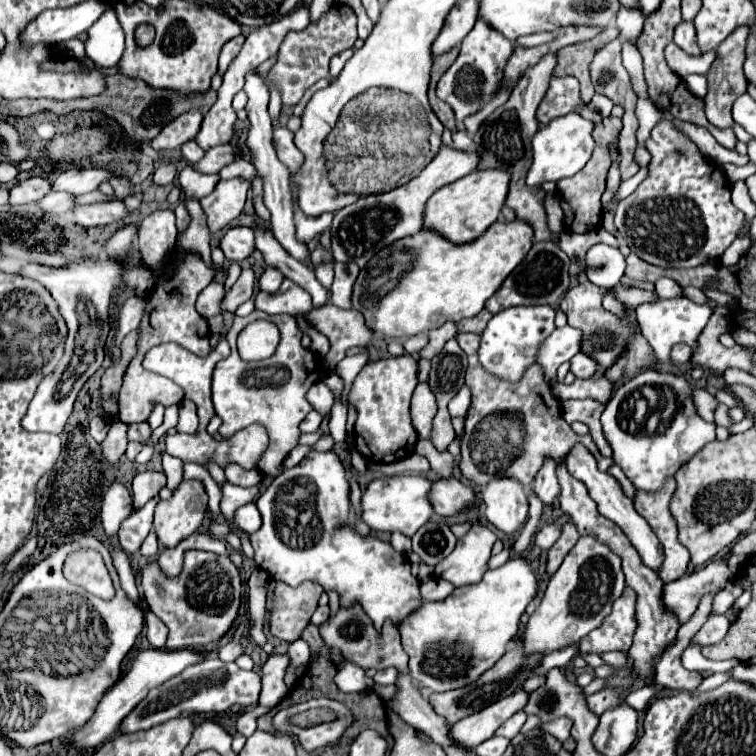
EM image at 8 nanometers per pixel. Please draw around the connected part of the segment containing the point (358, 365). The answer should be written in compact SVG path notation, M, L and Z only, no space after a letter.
M355 354L355 356L345 356L345 358L337 364L335 372L343 378L344 382L344 389L341 394L341 400L344 404L348 404L347 397L355 380L355 376L361 372L361 368L363 368L365 362L367 362L367 358L369 358L367 354Z

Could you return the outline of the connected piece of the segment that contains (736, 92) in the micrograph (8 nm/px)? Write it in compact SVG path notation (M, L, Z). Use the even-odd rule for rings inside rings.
M737 28L737 32L733 32L733 36L729 36L729 40L721 44L721 48L717 48L717 60L711 72L707 74L709 92L705 96L705 116L717 128L731 128L731 106L747 90L747 78L743 74L747 36L749 36L749 28Z

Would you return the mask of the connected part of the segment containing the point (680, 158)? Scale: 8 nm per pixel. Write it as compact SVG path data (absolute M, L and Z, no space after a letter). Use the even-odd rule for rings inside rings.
M659 122L643 146L651 154L649 176L615 210L615 226L625 244L659 268L693 268L719 258L743 224L743 212L731 204L727 178L711 176L717 166L669 122Z

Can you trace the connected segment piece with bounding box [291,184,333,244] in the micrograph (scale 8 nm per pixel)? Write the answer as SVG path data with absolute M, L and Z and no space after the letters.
M291 184L291 194L293 194L293 220L295 220L295 230L297 230L297 240L307 244L311 242L315 236L319 236L323 230L327 230L331 226L333 214L321 214L321 216L307 216L299 210L297 206L297 188L293 188Z

